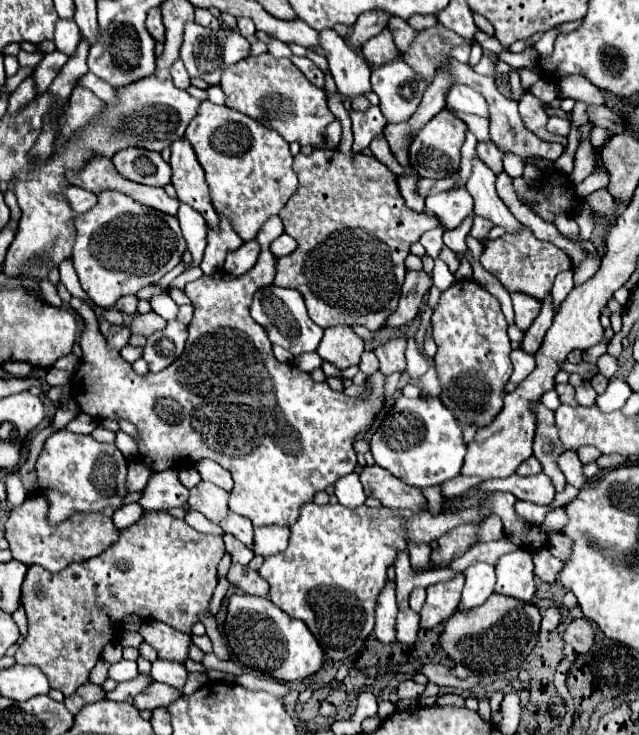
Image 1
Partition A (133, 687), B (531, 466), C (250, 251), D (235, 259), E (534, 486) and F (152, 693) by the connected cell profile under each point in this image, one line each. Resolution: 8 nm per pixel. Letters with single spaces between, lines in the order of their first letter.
A
B
C D
E
F

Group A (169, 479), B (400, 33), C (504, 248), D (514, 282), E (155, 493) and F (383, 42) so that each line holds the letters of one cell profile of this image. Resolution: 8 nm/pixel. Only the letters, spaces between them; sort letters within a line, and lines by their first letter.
A E
B
C D
F

